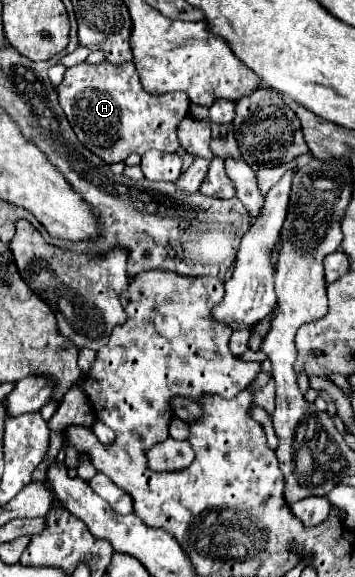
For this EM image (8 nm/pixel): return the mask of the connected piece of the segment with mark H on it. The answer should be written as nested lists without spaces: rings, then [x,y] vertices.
[[[104,61],[98,65],[80,63],[68,67],[62,83],[58,85],[58,99],[76,137],[108,165],[124,161],[130,153],[144,155],[150,149],[174,153],[180,147],[176,127],[188,113],[190,105],[188,95],[180,91],[158,97],[148,95],[142,89],[138,73],[130,61],[124,65]]]

